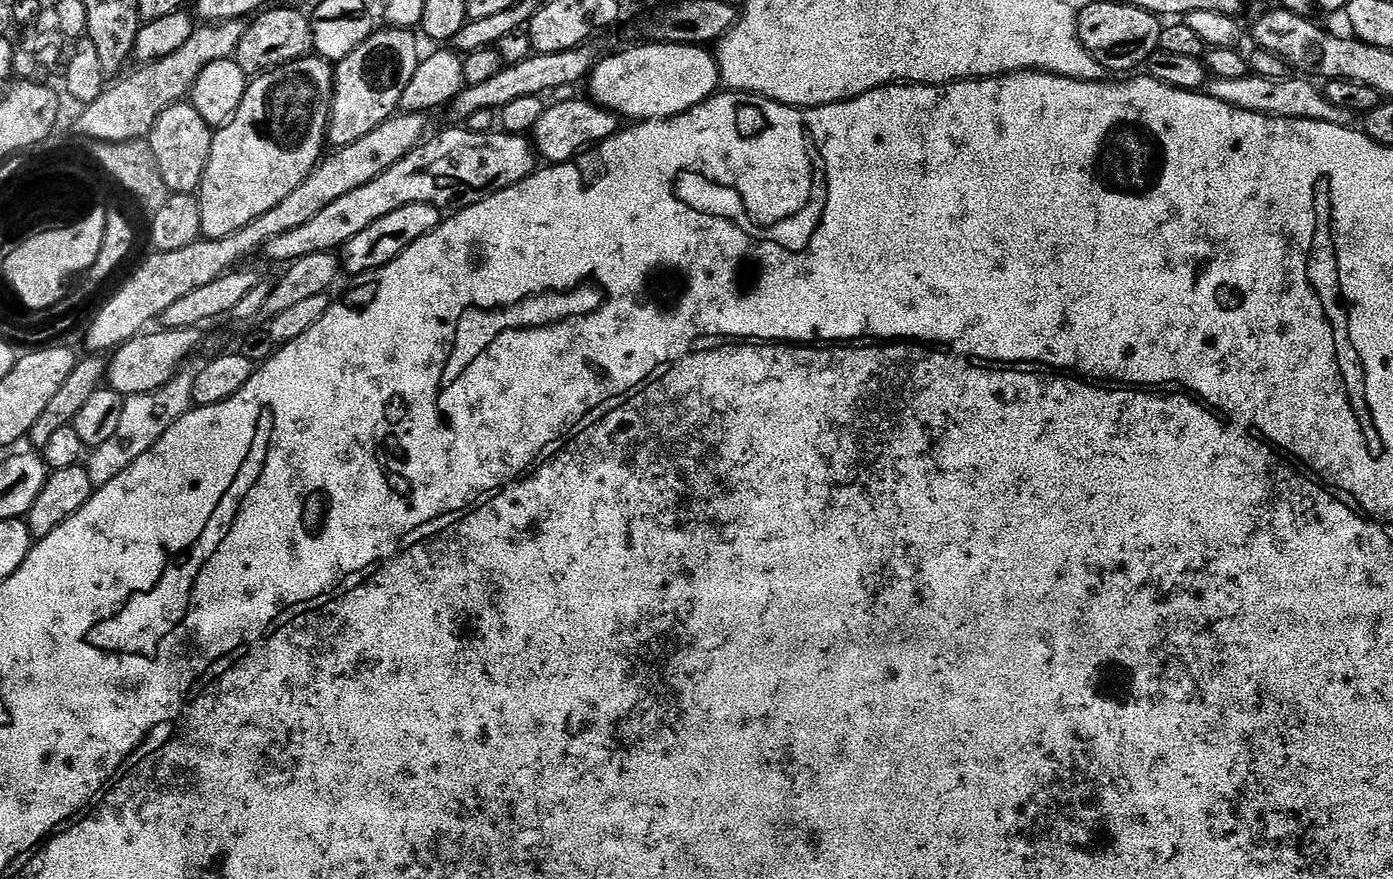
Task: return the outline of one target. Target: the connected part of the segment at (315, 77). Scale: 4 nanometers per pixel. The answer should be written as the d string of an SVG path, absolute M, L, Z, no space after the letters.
M315 54L301 56L281 68L271 68L249 79L242 106L238 106L232 119L217 131L220 133L211 137L206 153L208 165L198 189L200 234L203 239L226 238L242 230L242 226L254 222L254 218L266 214L266 210L274 210L286 194L298 190L306 174L310 174L320 163L325 151L323 148L326 148L328 114L332 111L333 79L333 65Z

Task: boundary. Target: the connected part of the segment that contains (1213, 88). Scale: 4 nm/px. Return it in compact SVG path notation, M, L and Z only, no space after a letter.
M1249 75L1246 78L1209 79L1206 85L1207 95L1218 98L1218 102L1226 102L1235 108L1257 112L1263 116L1281 116L1295 120L1309 120L1310 122L1326 122L1327 124L1351 125L1353 113L1340 109L1325 96L1325 93L1315 88L1313 81L1308 78L1289 78L1286 80L1271 80L1261 76Z

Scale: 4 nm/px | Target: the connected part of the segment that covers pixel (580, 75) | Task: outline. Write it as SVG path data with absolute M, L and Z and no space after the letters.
M581 46L558 54L533 54L522 62L501 67L500 72L494 74L494 78L489 78L478 86L466 86L457 94L450 105L450 113L456 119L453 121L464 122L480 110L496 112L514 102L514 98L543 97L544 92L552 92L555 88L568 88L580 79L581 83L595 68L597 59L598 53L592 46Z

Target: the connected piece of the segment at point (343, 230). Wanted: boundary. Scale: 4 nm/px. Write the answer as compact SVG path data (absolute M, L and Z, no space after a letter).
M464 126L452 127L456 128L446 129L433 140L425 139L409 156L378 174L374 182L366 182L366 186L358 186L358 190L350 190L350 194L330 202L330 206L310 218L310 222L295 230L286 230L286 234L278 234L278 238L270 238L266 246L269 258L284 266L298 258L306 258L306 254L335 253L343 249L354 234L366 230L370 222L378 222L378 218L390 214L390 210L398 210L398 206L410 202L426 202L441 210L468 208L495 192L522 182L537 167L538 160L527 135L503 130L474 133Z

